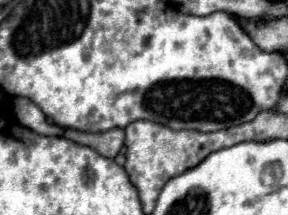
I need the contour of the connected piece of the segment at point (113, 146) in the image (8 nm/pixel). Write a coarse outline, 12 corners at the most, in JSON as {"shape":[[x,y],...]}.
{"shape":[[64,130],[62,136],[114,158],[124,144],[124,130],[80,132]]}

